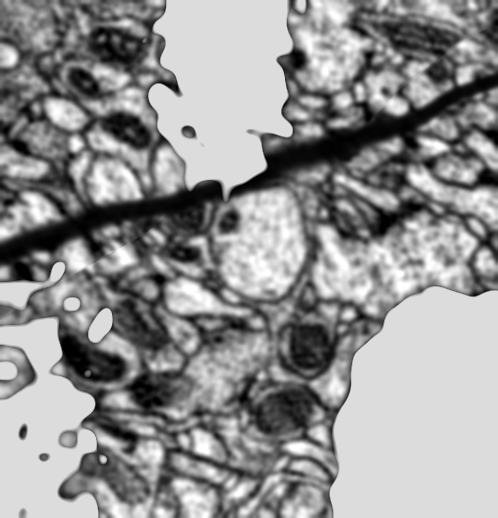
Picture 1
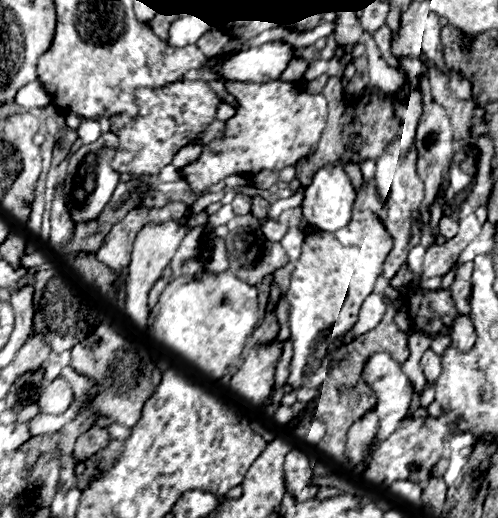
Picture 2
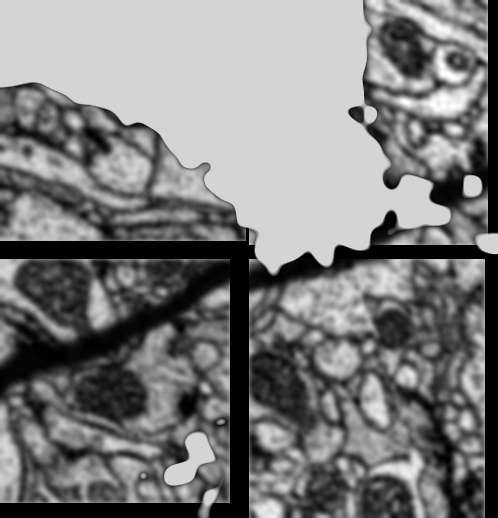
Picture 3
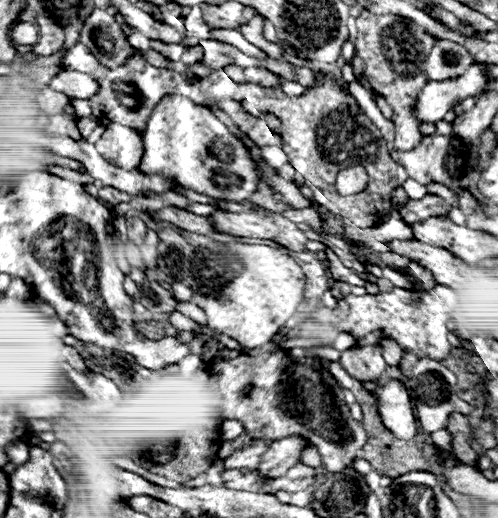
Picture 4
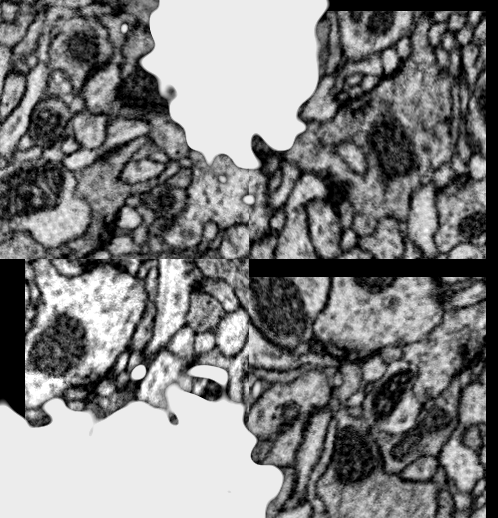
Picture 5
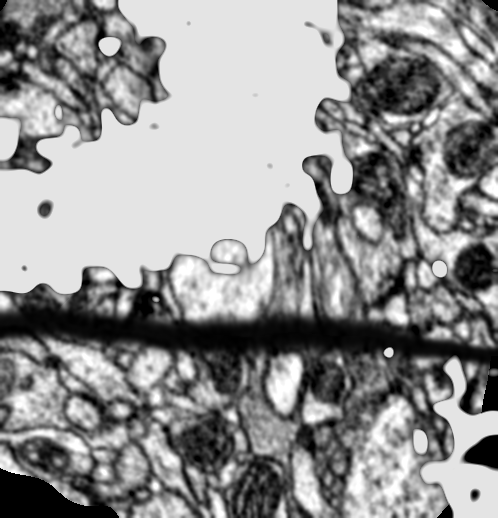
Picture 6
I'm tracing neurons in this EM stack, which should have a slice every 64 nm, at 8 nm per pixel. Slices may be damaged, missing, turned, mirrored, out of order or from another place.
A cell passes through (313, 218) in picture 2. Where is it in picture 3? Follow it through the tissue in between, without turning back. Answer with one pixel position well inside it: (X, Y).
(120, 166)

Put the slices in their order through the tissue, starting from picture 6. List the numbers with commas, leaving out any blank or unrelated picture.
6, 4, 3, 5, 1, 2

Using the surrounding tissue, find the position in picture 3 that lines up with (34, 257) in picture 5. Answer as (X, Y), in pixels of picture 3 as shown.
(437, 477)

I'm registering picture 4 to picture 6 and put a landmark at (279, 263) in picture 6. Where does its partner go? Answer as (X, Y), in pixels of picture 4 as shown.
(304, 264)

